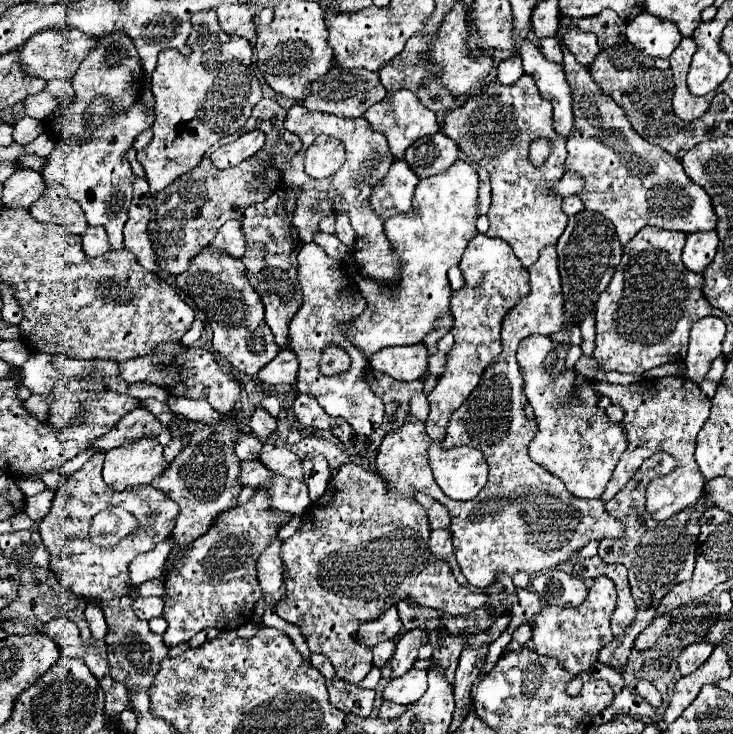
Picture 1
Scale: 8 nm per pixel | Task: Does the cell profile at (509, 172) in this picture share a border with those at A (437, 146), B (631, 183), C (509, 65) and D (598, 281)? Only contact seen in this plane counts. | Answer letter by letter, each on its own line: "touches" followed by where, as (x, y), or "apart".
A: touches (450, 138)
B: touches (565, 157)
C: touches (508, 84)
D: touches (562, 232)

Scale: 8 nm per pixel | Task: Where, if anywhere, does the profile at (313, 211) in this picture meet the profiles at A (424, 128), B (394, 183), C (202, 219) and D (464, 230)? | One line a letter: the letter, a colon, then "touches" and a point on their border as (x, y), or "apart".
A: touches (381, 134)
B: touches (373, 187)
C: touches (299, 149)
D: touches (395, 254)

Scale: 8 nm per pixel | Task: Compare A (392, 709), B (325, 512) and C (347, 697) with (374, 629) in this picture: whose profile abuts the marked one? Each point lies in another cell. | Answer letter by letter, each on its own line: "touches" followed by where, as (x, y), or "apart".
A: apart
B: touches (365, 622)
C: apart

